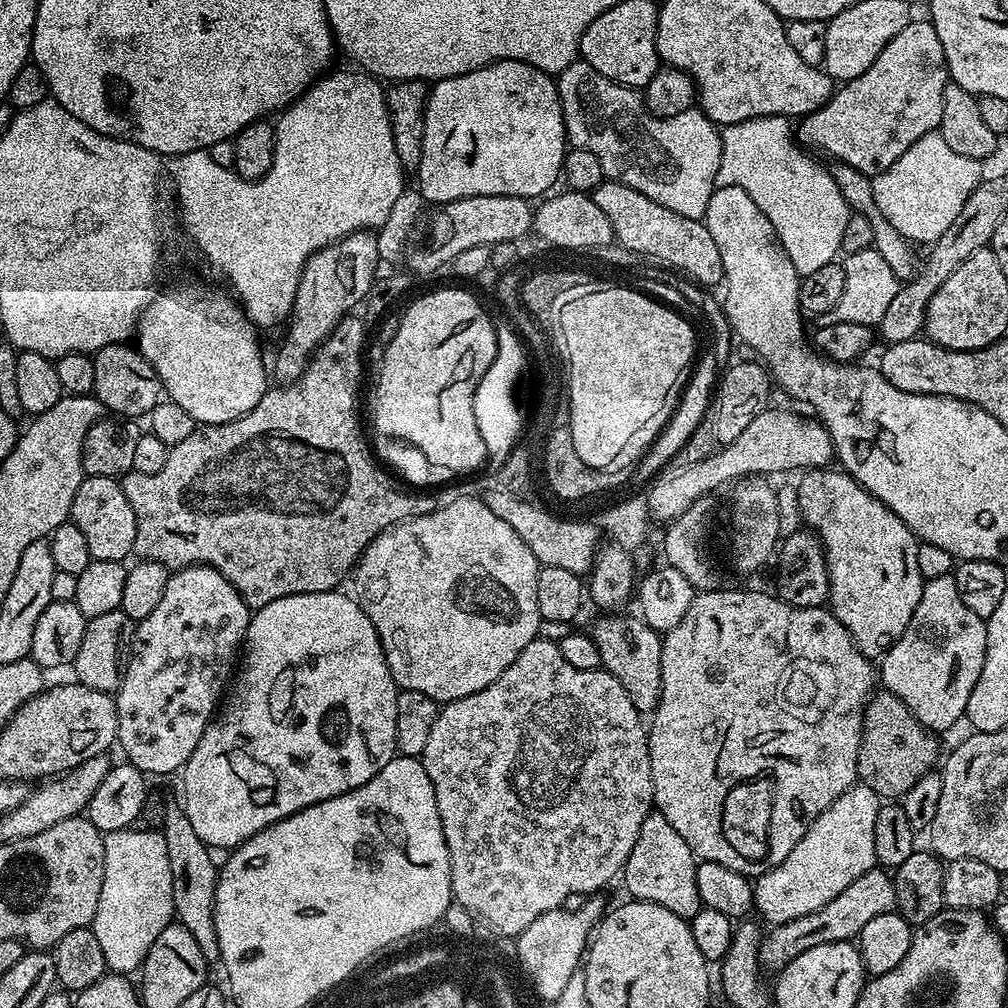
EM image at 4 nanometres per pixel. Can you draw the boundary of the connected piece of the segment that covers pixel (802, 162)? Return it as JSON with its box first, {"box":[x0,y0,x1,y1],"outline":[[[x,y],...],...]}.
{"box":[714,116,850,277],"outline":[[[759,116],[720,128],[720,159],[714,164],[715,187],[739,186],[746,190],[746,194],[753,198],[774,226],[777,241],[801,277],[814,274],[814,270],[833,263],[841,255],[842,233],[846,231],[846,222],[850,215],[846,198],[842,198],[842,190],[839,190],[831,173],[818,166],[809,156],[811,155],[795,140],[794,124],[789,117]]]}

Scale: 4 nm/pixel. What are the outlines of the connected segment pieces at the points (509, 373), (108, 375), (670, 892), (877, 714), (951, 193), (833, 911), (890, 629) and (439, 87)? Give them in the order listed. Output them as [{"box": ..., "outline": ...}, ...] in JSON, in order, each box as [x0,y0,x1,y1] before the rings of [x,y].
[{"box":[474,319,528,470],"outline":[[[505,319],[502,320],[495,321],[495,360],[479,382],[474,400],[475,421],[478,422],[479,434],[482,435],[482,440],[487,446],[487,461],[493,464],[493,469],[496,470],[500,469],[505,460],[509,458],[520,436],[518,432],[522,426],[522,418],[514,390],[526,368],[526,356],[528,357],[525,343],[513,325]]]},{"box":[91,343,162,418],"outline":[[[131,343],[102,346],[102,350],[98,350],[92,356],[92,361],[94,386],[91,395],[102,401],[109,413],[120,418],[144,418],[162,399],[160,379],[154,366],[150,366],[150,362],[146,362],[139,348]]]},{"box":[622,810,702,922],"outline":[[[653,810],[642,822],[642,830],[638,830],[638,842],[634,842],[634,850],[630,850],[630,858],[624,864],[622,881],[628,887],[627,895],[631,899],[666,906],[666,910],[691,922],[702,907],[696,877],[697,863],[682,834],[678,834],[678,830],[666,822],[661,812]]]},{"box":[856,690,941,798],"outline":[[[887,690],[877,691],[864,708],[856,771],[859,783],[870,786],[878,797],[902,798],[918,778],[937,767],[941,756],[940,744],[936,740],[939,740],[937,733],[920,725],[902,698]]]},{"box":[872,130,982,246],"outline":[[[937,130],[930,134],[922,134],[894,166],[882,170],[872,177],[874,186],[874,202],[878,202],[878,210],[886,217],[886,222],[898,230],[913,245],[931,246],[950,226],[962,206],[966,206],[966,198],[980,185],[982,179],[981,161],[966,158],[966,154],[954,154],[946,138]]]},{"box":[762,867,896,970],"outline":[[[883,867],[871,868],[869,872],[862,874],[862,878],[850,882],[850,886],[846,886],[846,890],[838,894],[838,898],[830,898],[826,906],[797,920],[769,927],[762,944],[763,967],[773,968],[773,970],[785,968],[790,961],[798,958],[798,954],[810,950],[810,946],[822,946],[826,942],[843,940],[855,941],[860,935],[862,926],[866,926],[866,922],[878,918],[878,914],[893,911],[895,906],[896,888],[892,885],[892,876]]]},{"box":[796,466,926,658],"outline":[[[829,466],[805,471],[800,478],[800,485],[796,488],[796,504],[800,507],[800,516],[824,545],[828,567],[827,607],[834,618],[838,618],[838,622],[846,626],[850,638],[862,655],[879,658],[894,642],[898,642],[898,638],[902,638],[906,626],[910,626],[910,618],[914,618],[914,609],[922,598],[926,581],[922,570],[918,570],[916,535],[909,530],[902,518],[898,518],[898,514],[894,514],[894,510],[874,498],[874,494],[866,491],[848,472]]]},{"box":[418,60,569,205],"outline":[[[499,60],[484,68],[470,70],[470,74],[435,81],[428,94],[428,105],[424,108],[424,121],[426,134],[418,169],[418,189],[429,205],[449,204],[471,196],[540,198],[551,193],[556,180],[558,184],[561,179],[569,143],[556,81],[549,73],[526,62]]]}]

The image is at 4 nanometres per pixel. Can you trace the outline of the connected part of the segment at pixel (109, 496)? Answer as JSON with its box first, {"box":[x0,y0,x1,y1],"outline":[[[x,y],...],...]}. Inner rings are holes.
{"box":[71,476,136,560],"outline":[[[85,476],[74,494],[71,523],[82,530],[86,546],[90,546],[93,560],[119,560],[132,556],[136,547],[136,519],[134,506],[122,490],[120,480],[114,476]]]}

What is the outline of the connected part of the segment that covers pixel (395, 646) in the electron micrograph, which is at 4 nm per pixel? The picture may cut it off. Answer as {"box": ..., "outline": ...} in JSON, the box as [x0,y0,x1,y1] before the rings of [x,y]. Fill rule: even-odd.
{"box":[354,496,542,702],"outline":[[[460,496],[449,504],[441,503],[430,514],[412,516],[385,532],[378,533],[360,555],[354,569],[354,577],[356,576],[354,596],[360,609],[368,615],[370,622],[376,627],[388,669],[397,689],[418,690],[418,694],[426,694],[426,698],[437,702],[461,700],[470,694],[478,694],[478,690],[486,690],[486,686],[497,680],[512,665],[514,658],[518,658],[518,654],[526,650],[528,643],[537,639],[539,632],[536,631],[542,628],[538,614],[538,574],[541,567],[542,565],[534,558],[530,546],[526,546],[520,535],[508,523],[502,522],[502,518],[494,514],[494,510],[490,510],[487,502],[483,499],[475,500],[472,496]]]}

